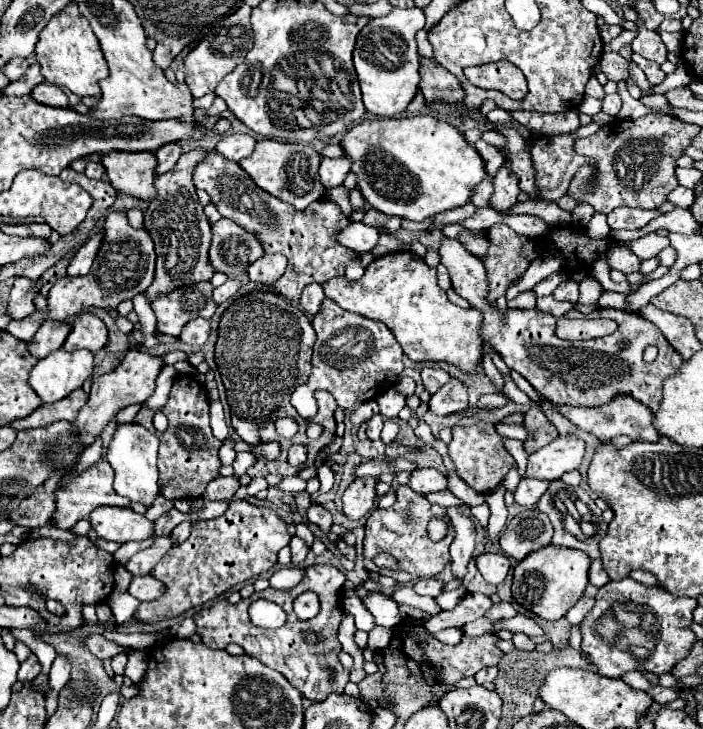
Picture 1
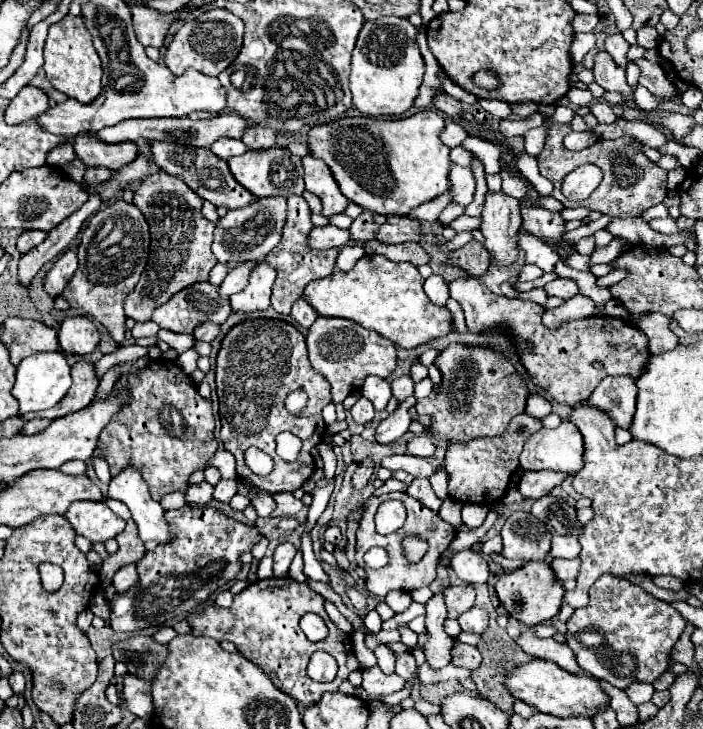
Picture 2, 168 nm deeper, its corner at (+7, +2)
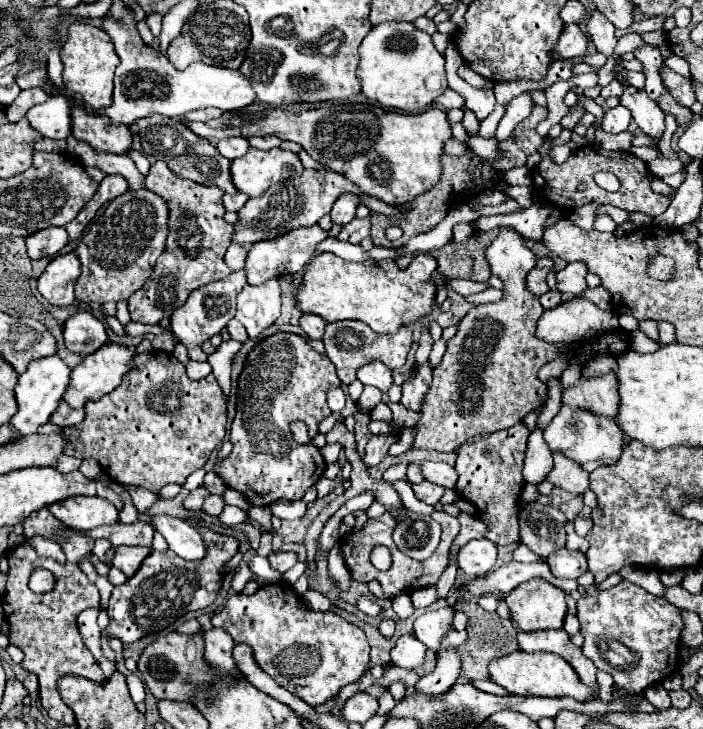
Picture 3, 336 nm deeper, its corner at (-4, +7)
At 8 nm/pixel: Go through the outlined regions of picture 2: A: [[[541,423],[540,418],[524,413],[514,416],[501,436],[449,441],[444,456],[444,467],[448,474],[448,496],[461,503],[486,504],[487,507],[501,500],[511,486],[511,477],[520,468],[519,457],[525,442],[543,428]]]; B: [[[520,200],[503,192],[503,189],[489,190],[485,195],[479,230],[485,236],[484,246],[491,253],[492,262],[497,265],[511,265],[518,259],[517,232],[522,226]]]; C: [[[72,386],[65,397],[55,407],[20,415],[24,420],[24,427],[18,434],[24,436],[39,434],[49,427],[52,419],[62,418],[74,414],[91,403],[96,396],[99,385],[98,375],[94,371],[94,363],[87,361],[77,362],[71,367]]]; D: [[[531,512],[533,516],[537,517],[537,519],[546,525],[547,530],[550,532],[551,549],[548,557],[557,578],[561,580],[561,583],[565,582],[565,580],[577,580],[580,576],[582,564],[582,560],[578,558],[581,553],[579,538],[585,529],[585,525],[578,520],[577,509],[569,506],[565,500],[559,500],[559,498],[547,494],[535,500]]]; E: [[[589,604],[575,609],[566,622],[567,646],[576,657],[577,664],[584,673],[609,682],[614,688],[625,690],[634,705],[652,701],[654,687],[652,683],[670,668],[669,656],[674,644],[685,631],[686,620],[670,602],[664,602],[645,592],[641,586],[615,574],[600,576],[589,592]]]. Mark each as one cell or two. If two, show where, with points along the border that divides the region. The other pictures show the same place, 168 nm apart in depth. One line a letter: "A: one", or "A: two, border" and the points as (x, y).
A: one
B: one
C: two, border (51, 419), (35, 417), (24, 421)
D: two, border (577, 558), (555, 557), (549, 559)
E: two, border (651, 683), (634, 680), (624, 689)

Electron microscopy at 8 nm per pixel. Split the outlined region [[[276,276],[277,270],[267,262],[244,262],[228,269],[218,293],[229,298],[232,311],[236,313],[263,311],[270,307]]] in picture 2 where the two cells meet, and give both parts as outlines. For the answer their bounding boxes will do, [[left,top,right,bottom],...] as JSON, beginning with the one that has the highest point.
[[218,261,254,298],[229,262,277,313]]

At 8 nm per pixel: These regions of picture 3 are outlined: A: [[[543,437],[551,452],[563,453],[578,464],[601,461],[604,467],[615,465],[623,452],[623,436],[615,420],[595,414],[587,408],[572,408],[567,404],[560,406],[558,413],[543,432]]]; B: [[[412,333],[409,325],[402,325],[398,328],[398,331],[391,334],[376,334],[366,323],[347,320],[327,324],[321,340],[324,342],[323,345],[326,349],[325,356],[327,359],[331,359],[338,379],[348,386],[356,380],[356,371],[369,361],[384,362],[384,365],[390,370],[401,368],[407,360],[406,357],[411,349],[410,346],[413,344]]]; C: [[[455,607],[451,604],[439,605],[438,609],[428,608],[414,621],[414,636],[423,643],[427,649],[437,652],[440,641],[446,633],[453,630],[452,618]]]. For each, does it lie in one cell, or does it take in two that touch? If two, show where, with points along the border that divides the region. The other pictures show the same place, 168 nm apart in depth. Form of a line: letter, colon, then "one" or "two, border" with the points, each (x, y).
A: one
B: one
C: one

